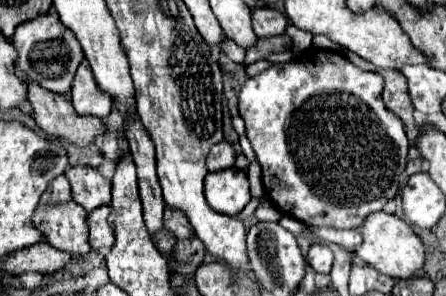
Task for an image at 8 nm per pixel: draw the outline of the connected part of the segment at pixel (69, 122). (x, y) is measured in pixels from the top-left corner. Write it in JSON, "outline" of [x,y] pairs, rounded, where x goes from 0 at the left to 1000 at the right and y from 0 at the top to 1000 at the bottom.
{"outline":[[[65,277],[65,345],[74,399],[92,439],[137,473],[159,480],[173,500],[195,500],[217,459],[235,459],[240,432],[222,399],[186,399],[168,385],[159,345],[146,324],[114,318],[92,291]]]}

